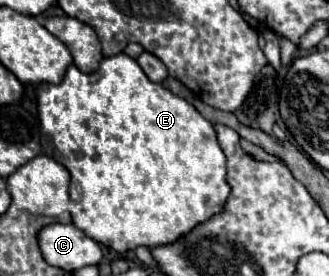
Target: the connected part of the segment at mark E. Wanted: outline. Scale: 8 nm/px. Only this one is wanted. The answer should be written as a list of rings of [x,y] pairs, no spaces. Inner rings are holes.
[[[120,52],[116,56],[104,58],[100,62],[98,70],[92,72],[92,74],[80,72],[74,64],[68,66],[68,70],[64,74],[64,80],[60,84],[42,82],[42,84],[36,86],[36,104],[38,104],[38,118],[40,118],[40,124],[42,124],[42,132],[52,140],[52,146],[54,146],[54,160],[60,162],[70,172],[68,212],[72,214],[72,222],[74,222],[76,228],[80,228],[86,236],[90,236],[98,244],[104,244],[104,246],[108,246],[116,252],[134,250],[136,246],[154,248],[154,246],[170,244],[170,242],[178,240],[182,234],[186,234],[188,230],[192,230],[196,224],[208,220],[210,216],[214,216],[216,212],[222,210],[224,200],[230,194],[230,186],[226,182],[226,156],[224,156],[224,152],[222,152],[222,148],[216,140],[216,132],[212,128],[212,122],[208,122],[184,98],[172,94],[162,84],[154,84],[152,80],[148,80],[148,76],[142,72],[138,62],[134,58],[130,58],[128,54]]]

